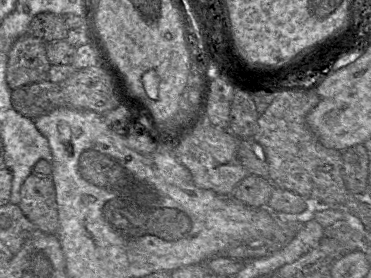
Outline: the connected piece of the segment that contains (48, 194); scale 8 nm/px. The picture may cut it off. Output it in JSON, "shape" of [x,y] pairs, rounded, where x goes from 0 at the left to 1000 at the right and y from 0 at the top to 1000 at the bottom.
{"shape":[[[84,622],[59,658],[51,745],[111,831],[156,849],[156,752],[146,658],[135,633]]]}

